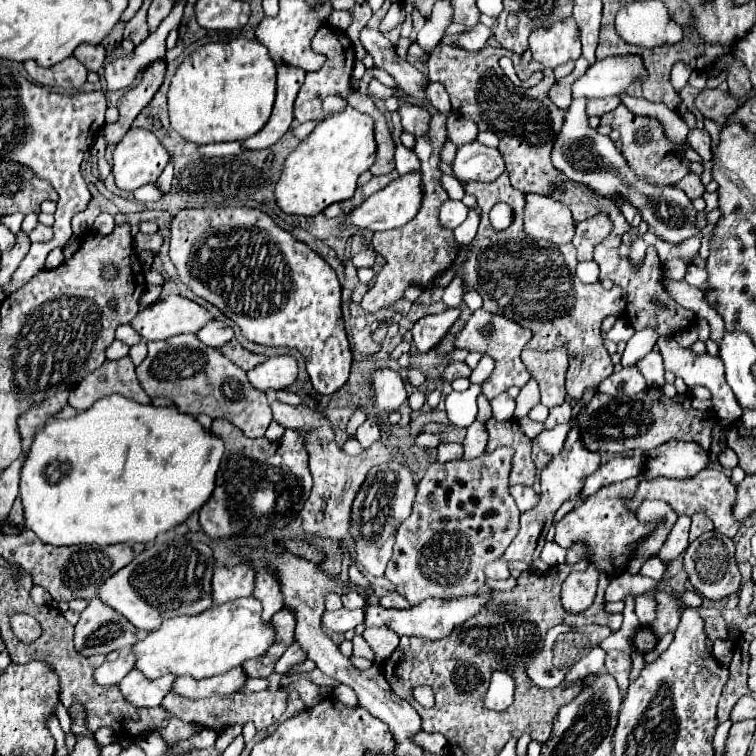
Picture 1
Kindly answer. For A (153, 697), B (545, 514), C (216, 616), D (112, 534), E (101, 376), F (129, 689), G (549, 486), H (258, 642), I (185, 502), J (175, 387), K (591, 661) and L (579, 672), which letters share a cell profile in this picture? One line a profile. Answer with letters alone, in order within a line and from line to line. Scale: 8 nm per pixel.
A F
B G
C H
D I
E
J
K L

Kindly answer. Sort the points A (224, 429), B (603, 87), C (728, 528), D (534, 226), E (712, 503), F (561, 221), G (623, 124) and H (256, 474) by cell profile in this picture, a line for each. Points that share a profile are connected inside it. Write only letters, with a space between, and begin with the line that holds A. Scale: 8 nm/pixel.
A H
B
C E
D F
G

